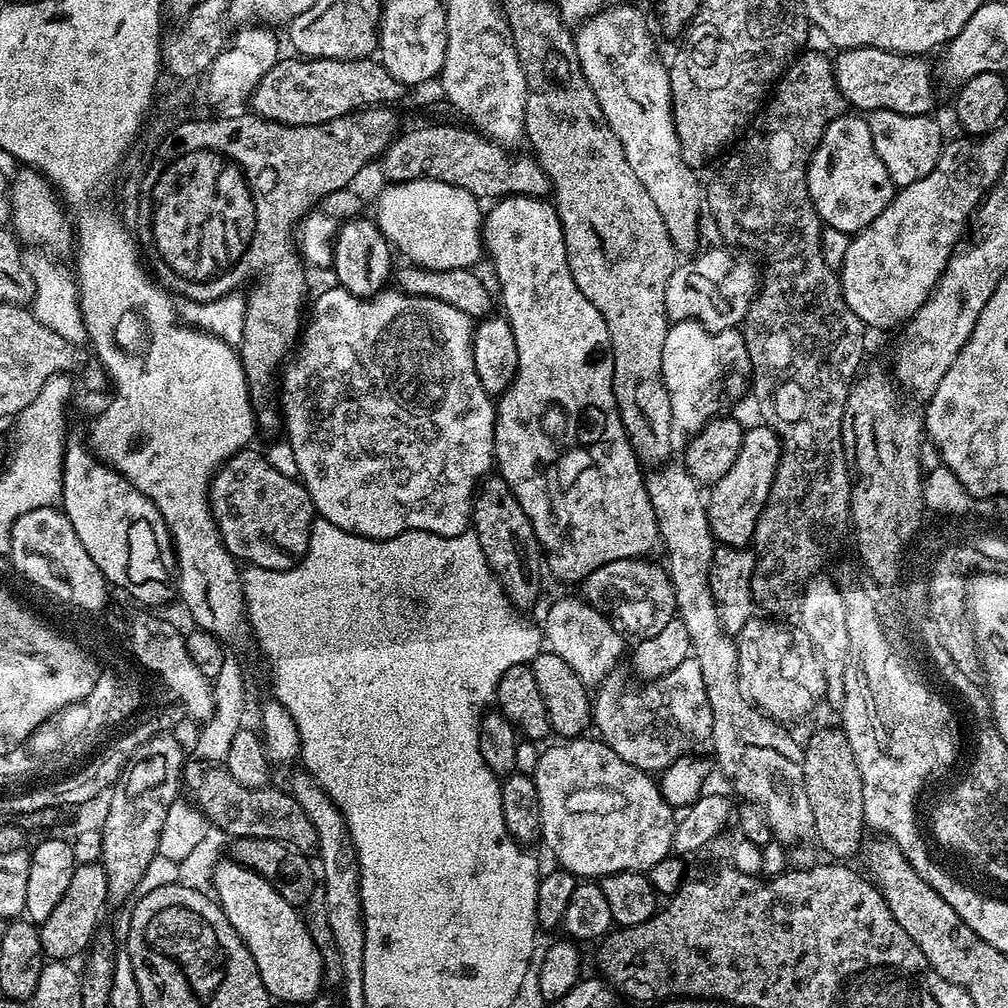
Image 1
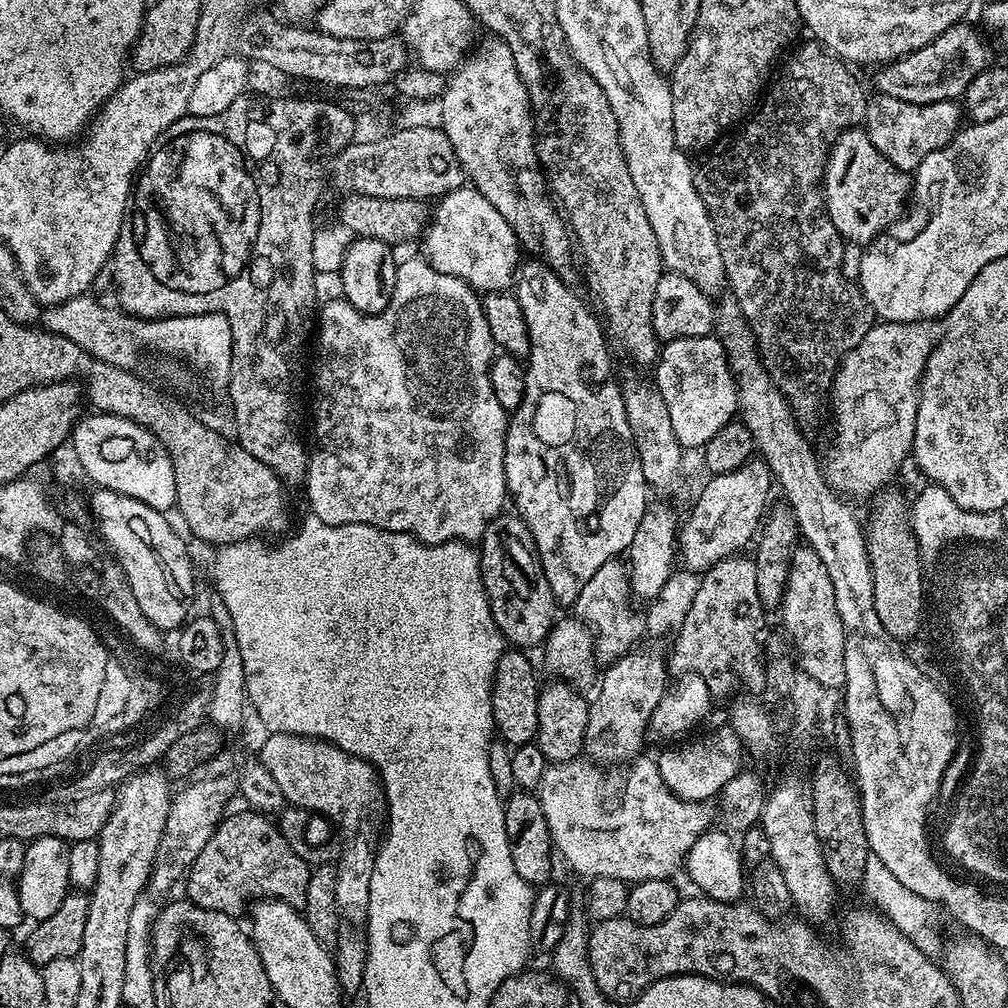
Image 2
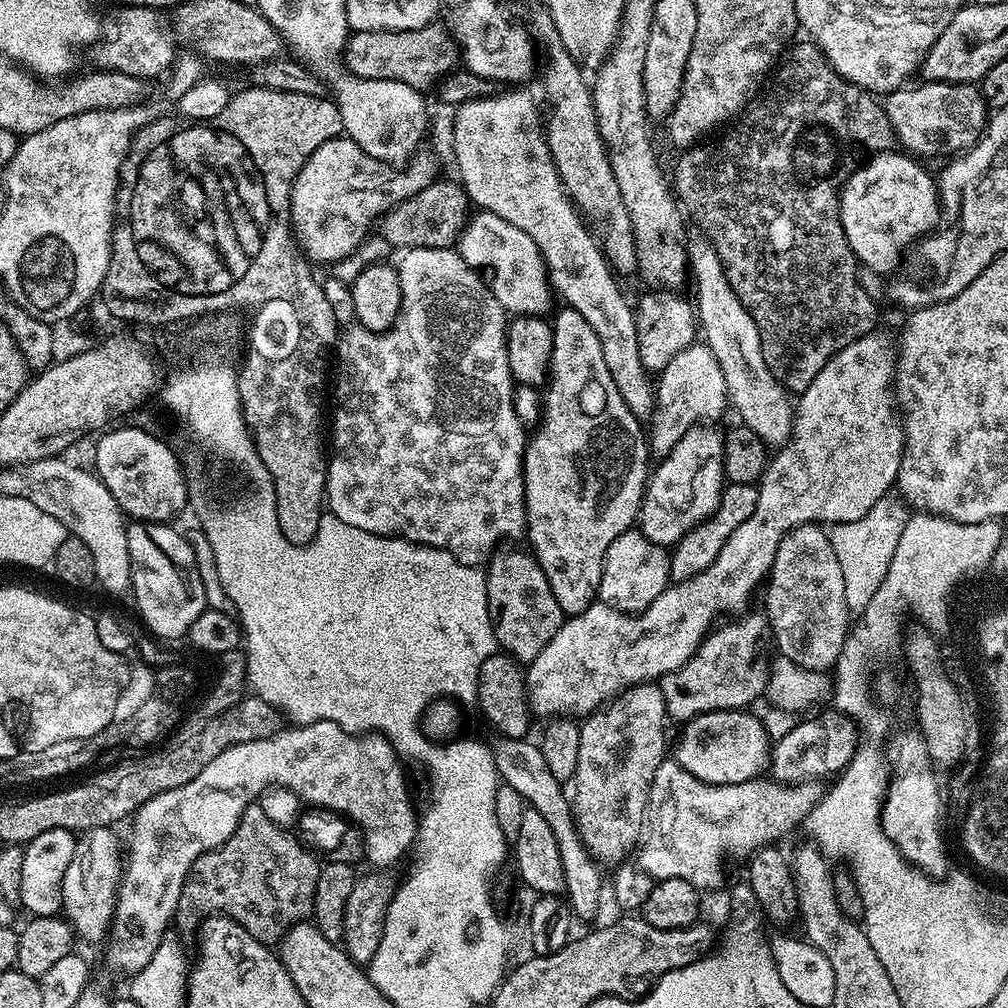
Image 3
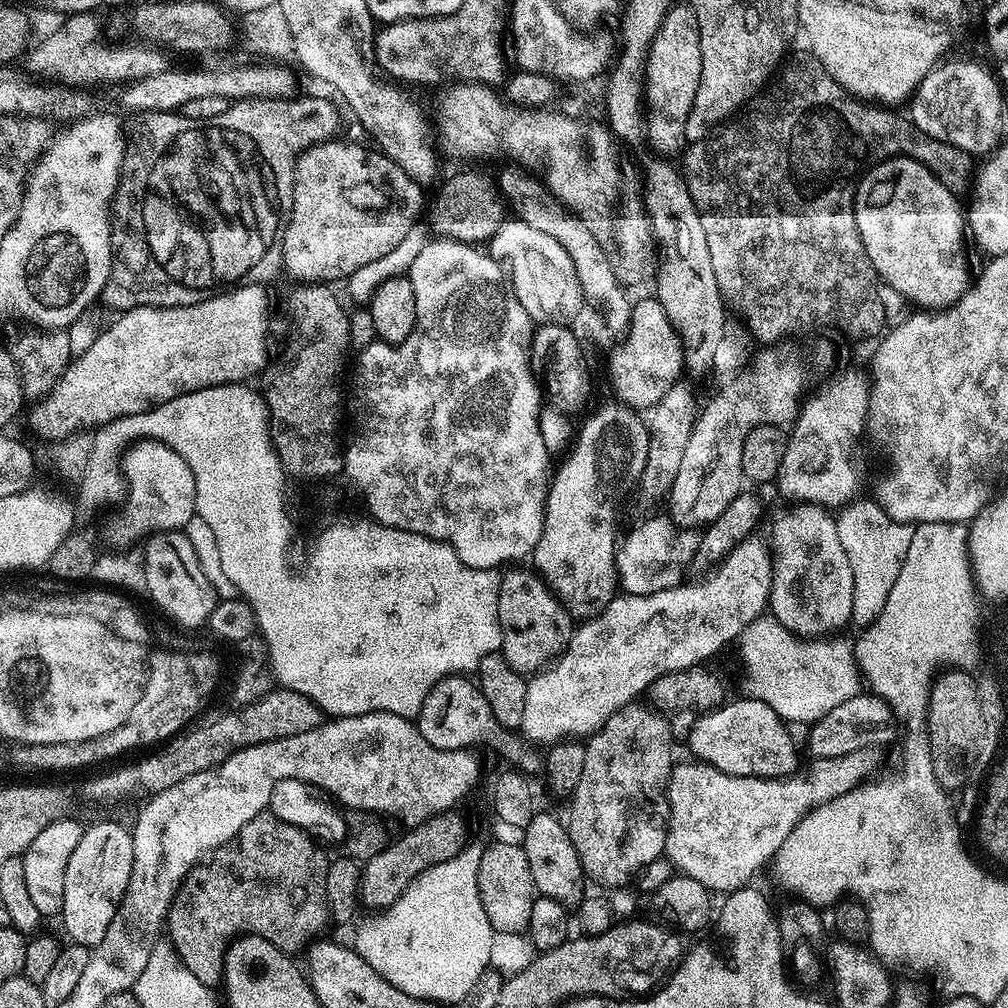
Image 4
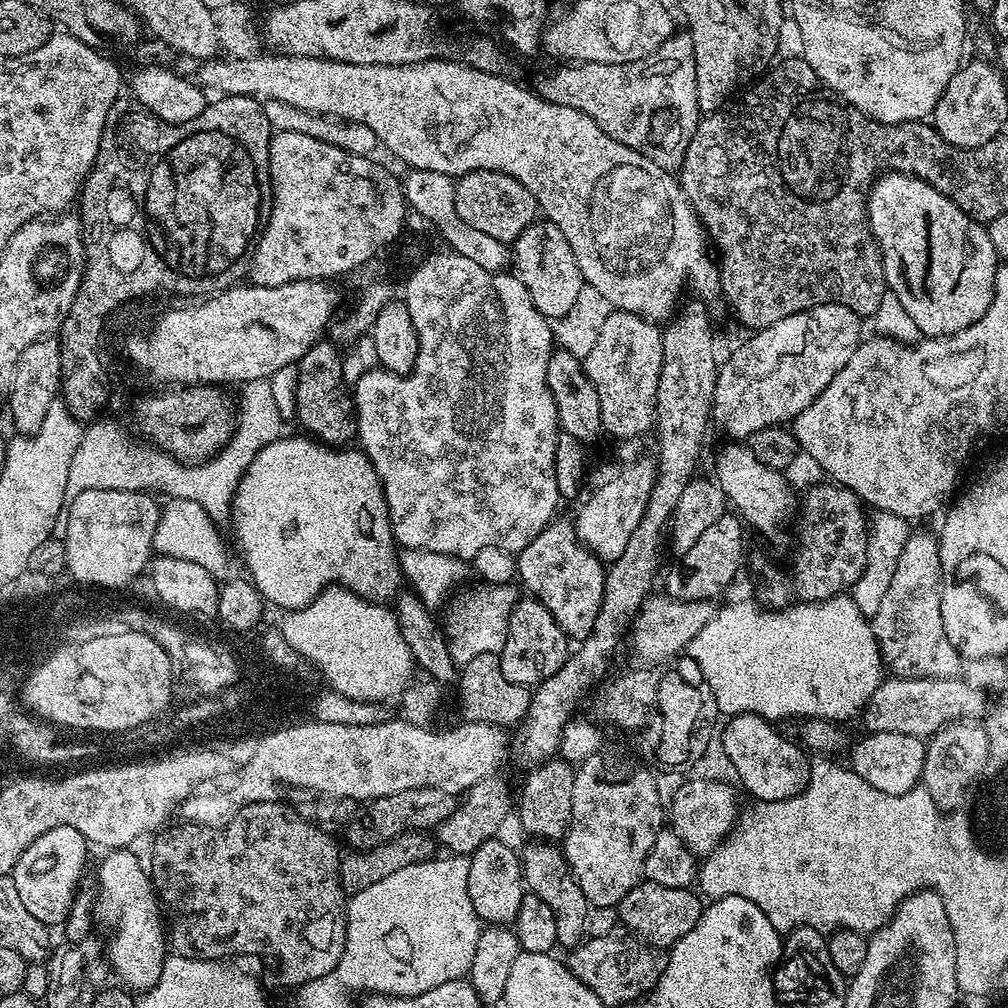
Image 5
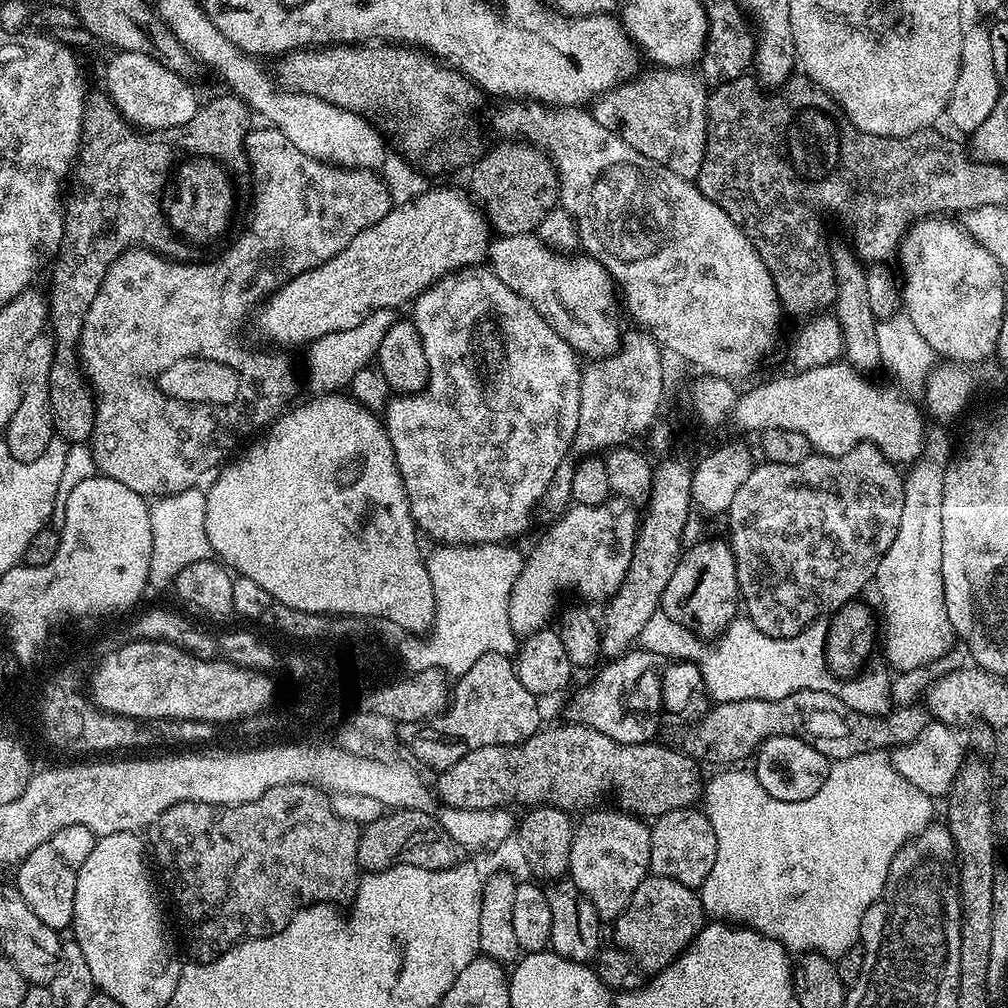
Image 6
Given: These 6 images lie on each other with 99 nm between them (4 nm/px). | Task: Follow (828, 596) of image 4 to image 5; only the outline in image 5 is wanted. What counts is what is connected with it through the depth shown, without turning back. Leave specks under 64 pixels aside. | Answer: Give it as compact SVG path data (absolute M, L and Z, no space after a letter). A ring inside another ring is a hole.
M728 442L720 452L720 465L714 473L720 489L724 491L727 503L732 504L749 529L761 532L772 544L782 544L786 540L792 519L798 516L798 496L792 493L788 480L779 468L771 468L762 462L744 442Z

